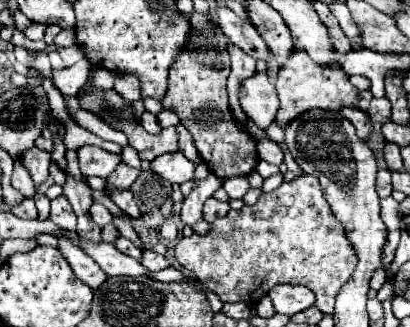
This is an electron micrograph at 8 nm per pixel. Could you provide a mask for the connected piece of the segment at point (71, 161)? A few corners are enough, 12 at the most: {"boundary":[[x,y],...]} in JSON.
{"boundary":[[66,151],[66,173],[86,181],[78,169],[76,151]]}

